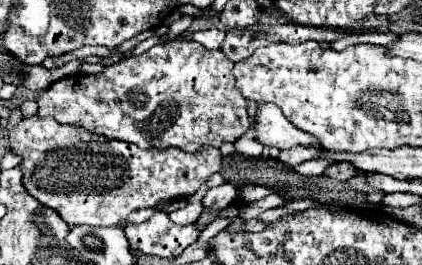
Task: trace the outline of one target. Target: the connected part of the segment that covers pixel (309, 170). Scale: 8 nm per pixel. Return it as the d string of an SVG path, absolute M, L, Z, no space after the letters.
M319 158L303 162L293 169L304 176L317 176L323 174L331 164L332 161L330 159Z

